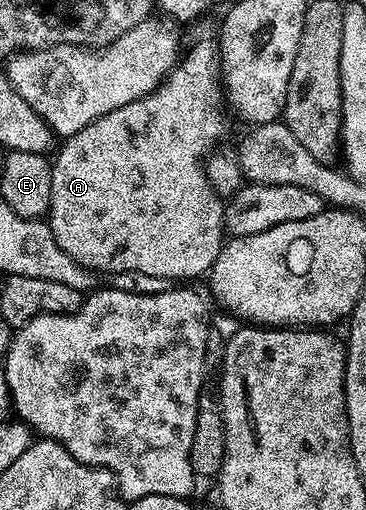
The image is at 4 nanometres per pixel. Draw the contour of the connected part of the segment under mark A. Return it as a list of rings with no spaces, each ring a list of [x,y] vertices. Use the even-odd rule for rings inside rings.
[[[214,39],[195,40],[191,49],[184,51],[179,57],[173,71],[165,77],[159,87],[154,88],[147,96],[137,98],[85,126],[77,134],[66,137],[62,141],[63,149],[56,151],[51,166],[51,210],[49,223],[53,230],[53,238],[57,238],[57,246],[69,254],[81,266],[91,269],[96,274],[102,272],[115,272],[114,274],[130,274],[140,272],[146,276],[156,276],[164,282],[191,282],[194,276],[206,277],[210,273],[217,254],[225,243],[225,229],[223,227],[224,201],[213,190],[204,167],[209,153],[216,147],[215,144],[227,132],[228,113],[222,112],[219,107],[224,107],[225,93],[219,66],[219,45]]]

